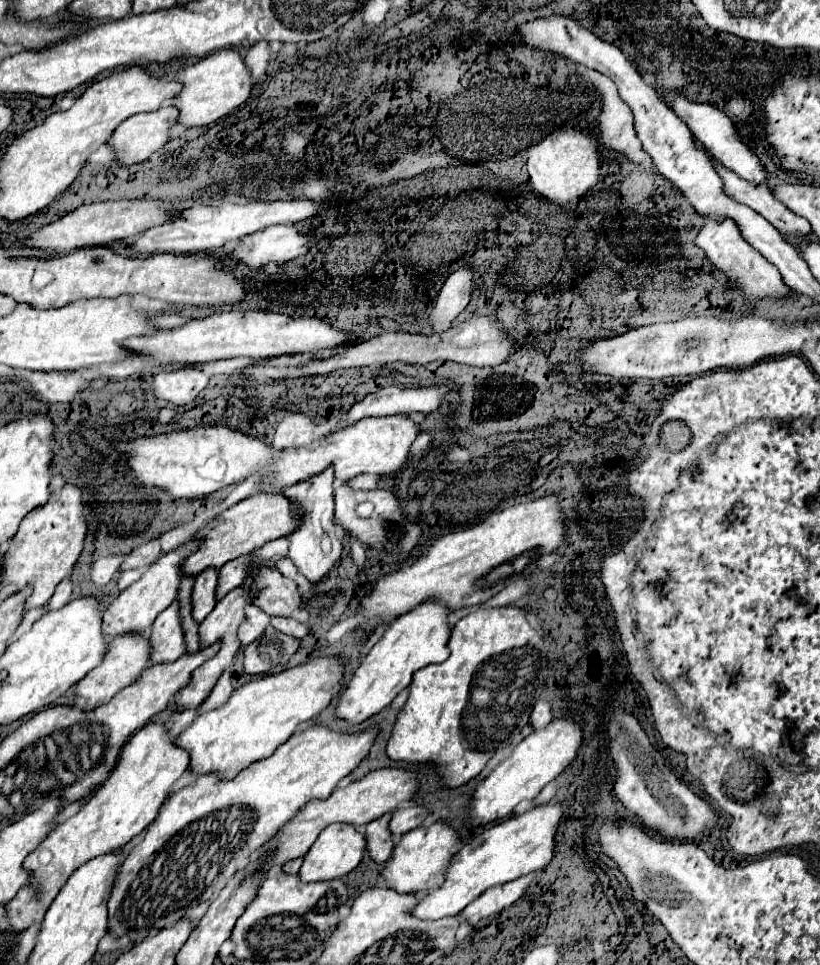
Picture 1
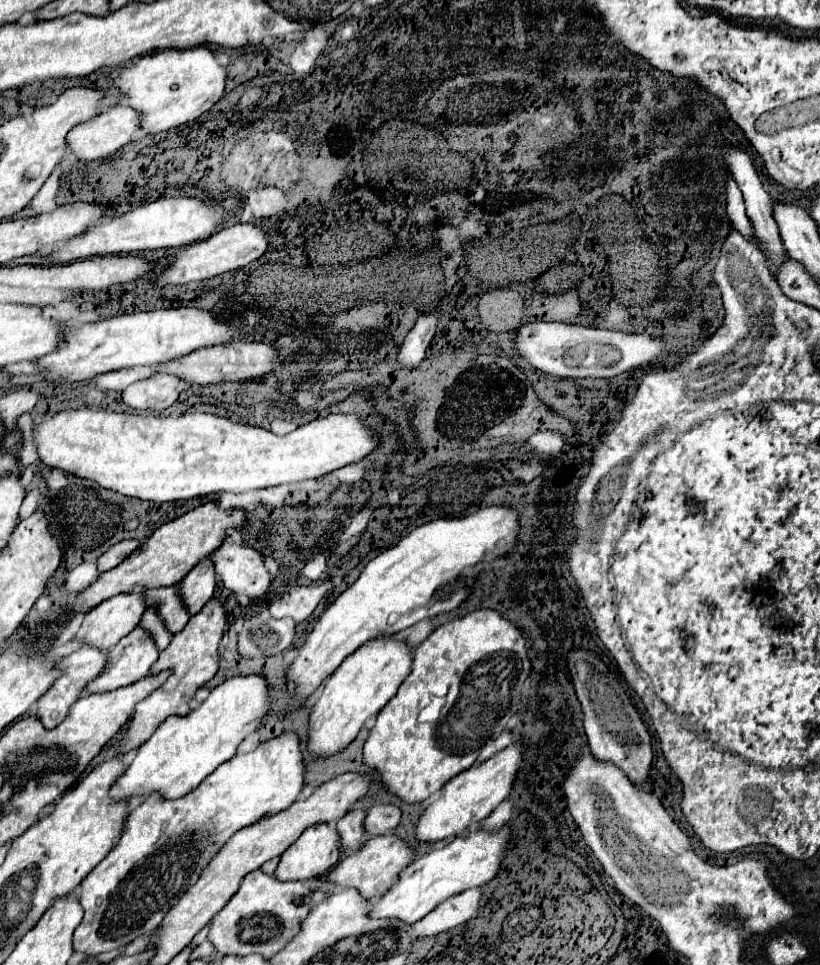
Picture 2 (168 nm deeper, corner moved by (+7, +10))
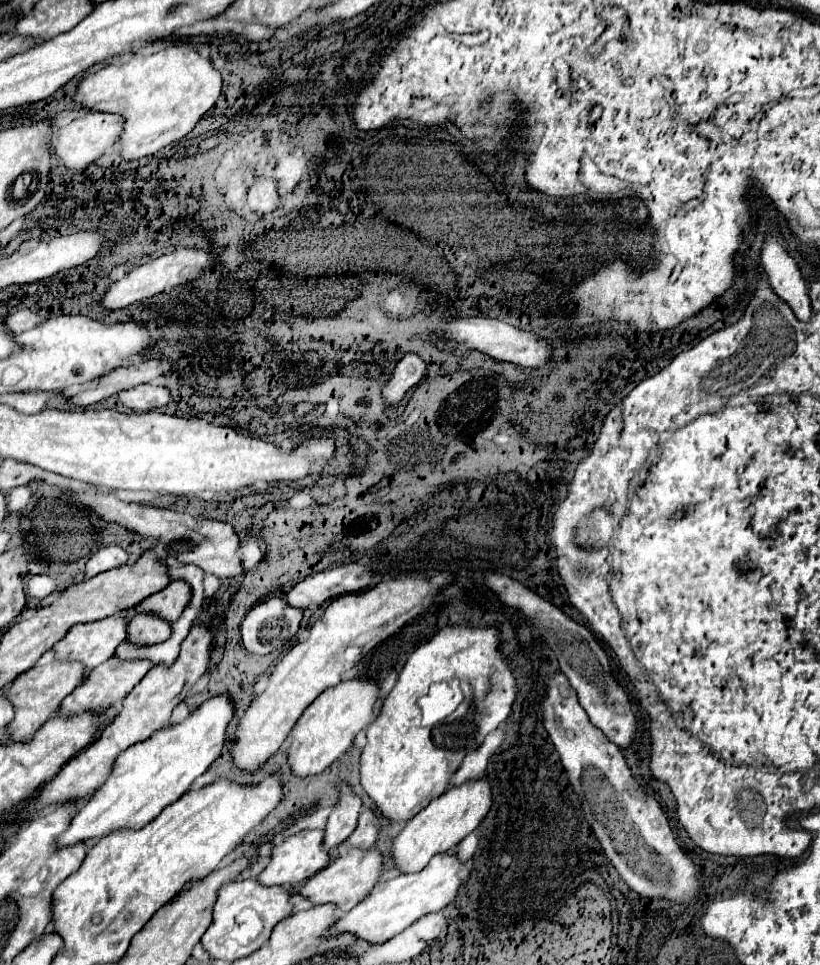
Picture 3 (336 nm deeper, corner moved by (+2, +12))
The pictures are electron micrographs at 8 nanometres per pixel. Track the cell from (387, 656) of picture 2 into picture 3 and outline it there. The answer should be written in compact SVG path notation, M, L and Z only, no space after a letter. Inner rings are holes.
M349 679L317 697L299 717L291 731L291 745L287 749L287 763L295 777L317 775L333 761L345 755L355 735L375 719L375 703L379 685L369 679Z

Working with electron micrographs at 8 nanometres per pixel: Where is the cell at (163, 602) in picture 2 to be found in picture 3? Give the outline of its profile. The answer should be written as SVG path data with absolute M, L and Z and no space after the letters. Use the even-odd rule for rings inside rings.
M137 613L131 617L131 623L127 625L127 641L135 645L155 645L165 639L169 639L171 623L157 619L155 615Z

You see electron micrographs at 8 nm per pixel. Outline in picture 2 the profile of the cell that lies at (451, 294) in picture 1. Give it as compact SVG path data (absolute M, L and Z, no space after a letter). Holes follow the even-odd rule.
M432 311L432 313L422 313L416 321L416 325L410 329L410 333L406 335L404 343L400 345L400 353L398 353L398 361L400 367L416 367L422 359L424 353L436 333L436 325L438 325L438 315L440 311Z

